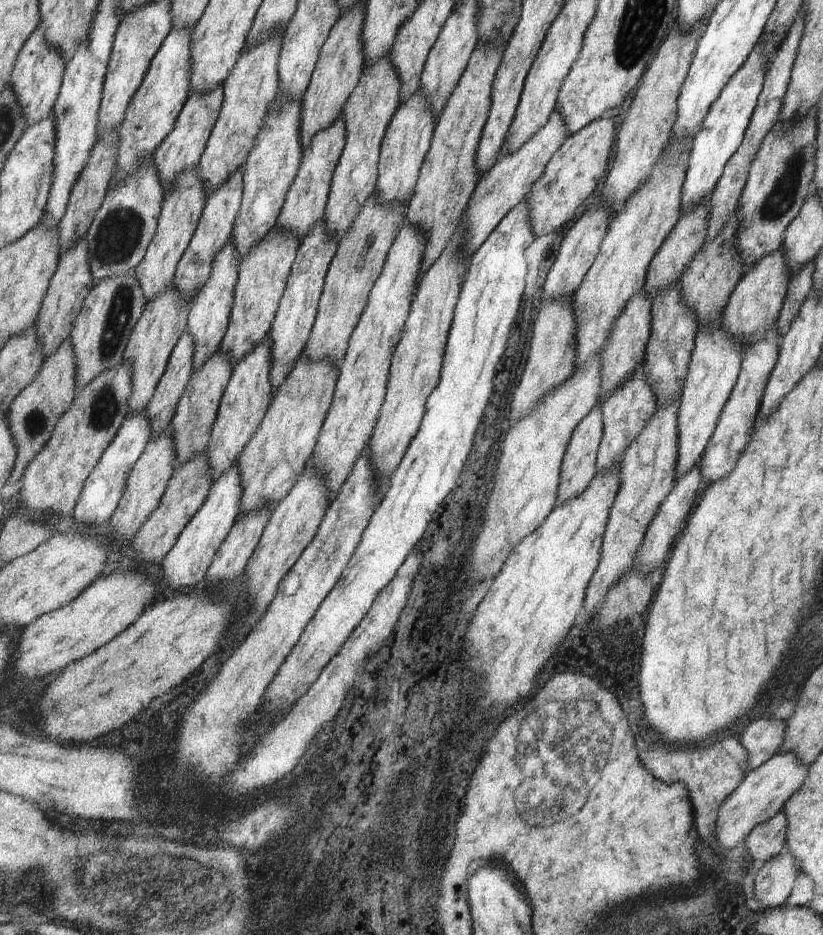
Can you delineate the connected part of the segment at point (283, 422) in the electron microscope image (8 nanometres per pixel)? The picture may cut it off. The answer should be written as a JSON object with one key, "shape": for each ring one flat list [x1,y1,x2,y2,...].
{"shape":[[305,354,300,357,288,380,281,385,267,416,255,437,249,441,238,458,244,493,238,516,246,517,268,507,280,504,304,474,329,409,333,404,340,369,330,361,311,361]]}

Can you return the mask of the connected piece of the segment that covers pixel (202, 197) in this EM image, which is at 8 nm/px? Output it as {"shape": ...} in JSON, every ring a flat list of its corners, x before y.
{"shape":[[195,168,181,173,172,192,165,196,156,236,149,245,144,261,134,270,134,277,140,282,148,301,159,297,173,284,179,261,187,252,200,224,208,196,198,177,198,170,199,168]]}

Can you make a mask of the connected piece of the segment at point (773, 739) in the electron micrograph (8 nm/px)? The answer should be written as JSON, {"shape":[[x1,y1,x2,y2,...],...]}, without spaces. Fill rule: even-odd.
{"shape":[[769,717,756,718,741,732,742,746,748,754,746,772,761,766,780,750,786,727,784,722]]}

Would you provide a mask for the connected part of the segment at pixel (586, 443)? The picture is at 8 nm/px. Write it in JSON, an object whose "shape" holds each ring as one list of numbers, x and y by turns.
{"shape":[[595,408,577,426,576,432,573,433,572,440,568,444,564,465,560,474,560,492,558,493,557,507,562,507,566,502,571,501,572,498,579,497,592,484,592,480,598,474,597,461,603,437,604,414,601,408]]}

